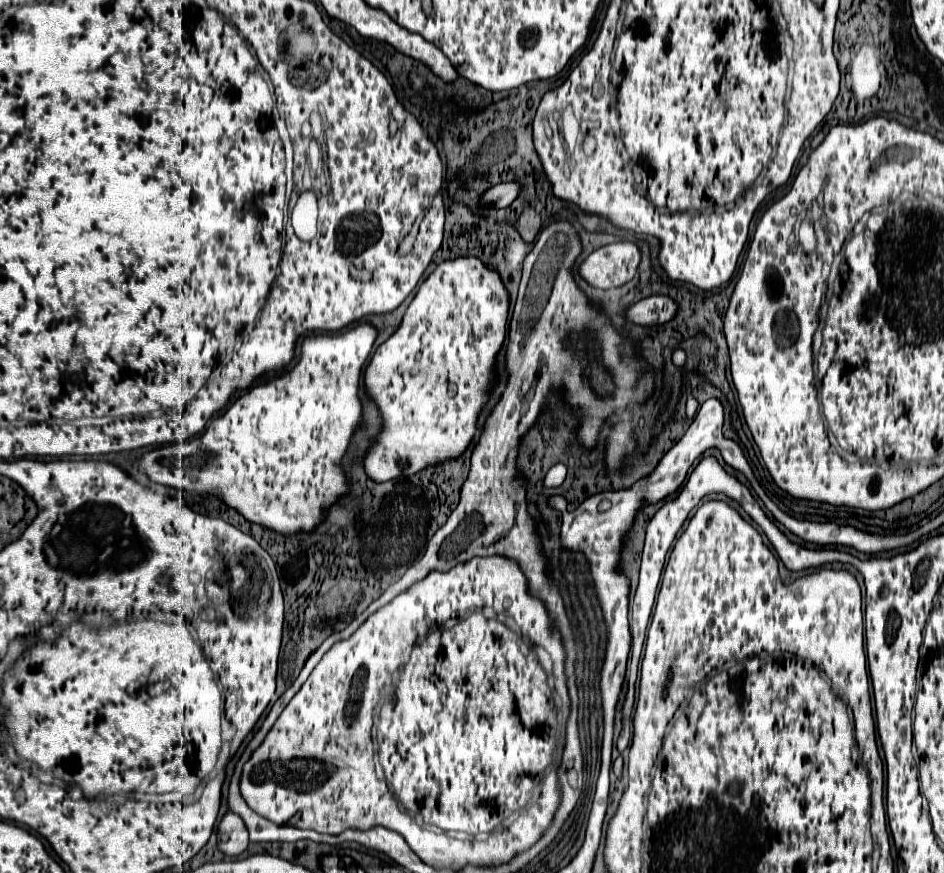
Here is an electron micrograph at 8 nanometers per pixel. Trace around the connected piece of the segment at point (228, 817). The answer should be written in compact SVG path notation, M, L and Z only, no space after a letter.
M227 811L217 825L217 849L225 855L239 855L247 849L247 827L235 813Z

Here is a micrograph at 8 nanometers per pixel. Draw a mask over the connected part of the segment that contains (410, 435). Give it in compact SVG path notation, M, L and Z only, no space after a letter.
M459 257L459 259L453 259L453 261L443 261L441 265L437 265L437 269L421 283L417 295L413 297L413 301L409 303L405 315L403 315L403 321L401 325L397 327L397 331L377 347L377 351L373 353L367 369L365 369L365 395L369 401L373 401L383 417L383 429L381 433L377 435L377 443L373 443L369 449L367 449L367 455L363 459L363 467L365 467L365 473L367 477L371 477L373 481L389 481L389 479L395 479L395 477L401 477L401 475L415 475L417 471L425 469L427 465L435 465L435 463L441 463L445 459L453 459L453 457L459 457L467 445L471 443L473 439L473 433L475 433L475 421L477 421L477 415L479 415L479 409L483 407L483 403L487 401L487 391L491 387L491 381L493 381L493 363L495 363L495 355L497 351L501 349L503 345L503 339L505 339L505 323L507 323L507 307L509 307L509 295L497 275L497 271L491 271L491 269L485 269L485 265L481 265L479 259L475 257Z

